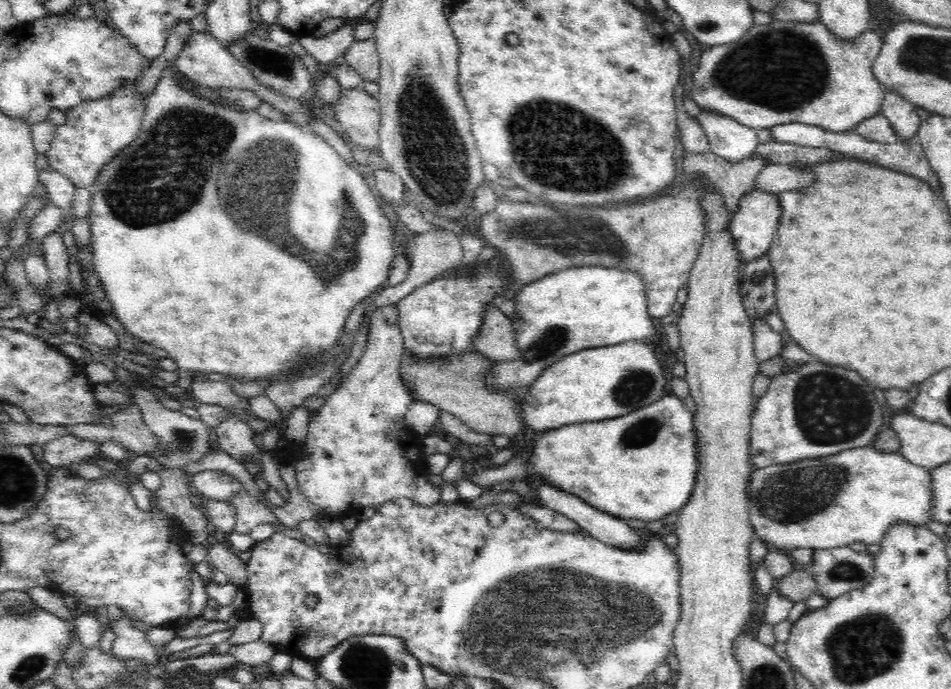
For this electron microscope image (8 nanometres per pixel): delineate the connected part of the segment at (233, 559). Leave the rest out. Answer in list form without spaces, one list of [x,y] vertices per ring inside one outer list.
[[[220,540],[217,544],[208,546],[207,558],[211,565],[226,575],[229,586],[238,588],[247,582],[246,564],[226,545],[225,541]]]

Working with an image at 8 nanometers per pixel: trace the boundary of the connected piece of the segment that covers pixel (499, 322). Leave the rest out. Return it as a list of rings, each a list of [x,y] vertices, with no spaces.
[[[490,305],[483,314],[481,329],[474,337],[473,348],[488,360],[515,361],[521,357],[515,336],[511,319],[498,307]]]

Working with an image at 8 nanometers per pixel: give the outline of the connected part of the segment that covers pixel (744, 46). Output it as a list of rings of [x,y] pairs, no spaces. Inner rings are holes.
[[[774,19],[770,24],[754,25],[740,42],[714,46],[703,52],[696,73],[690,74],[690,96],[701,110],[724,114],[753,129],[799,122],[843,133],[881,112],[885,91],[874,77],[873,68],[882,44],[882,38],[871,30],[862,32],[852,42],[843,42],[820,21],[805,24]]]

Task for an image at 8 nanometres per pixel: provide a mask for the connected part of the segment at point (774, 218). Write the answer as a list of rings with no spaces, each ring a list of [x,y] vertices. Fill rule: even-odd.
[[[753,188],[740,198],[738,210],[731,217],[729,231],[733,238],[734,248],[743,262],[749,263],[755,258],[760,258],[762,254],[767,254],[774,235],[778,230],[781,212],[779,200],[774,193]]]

